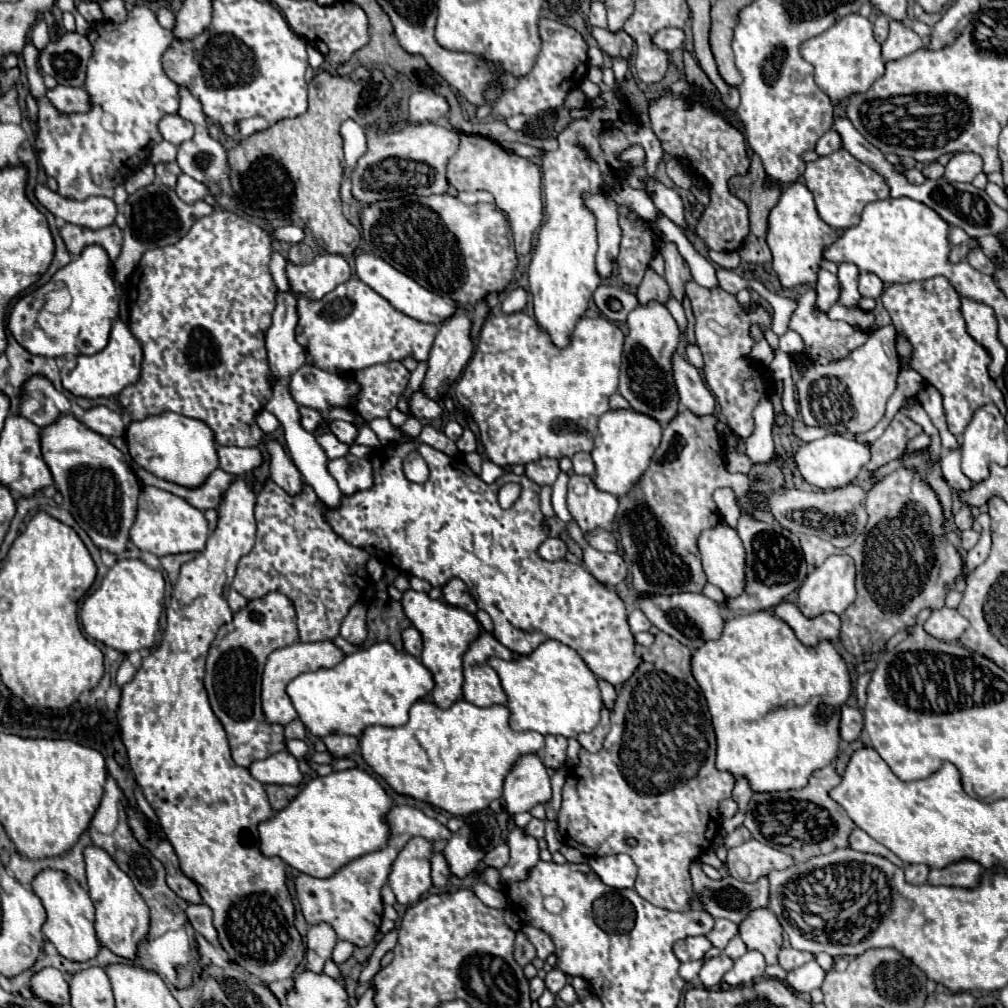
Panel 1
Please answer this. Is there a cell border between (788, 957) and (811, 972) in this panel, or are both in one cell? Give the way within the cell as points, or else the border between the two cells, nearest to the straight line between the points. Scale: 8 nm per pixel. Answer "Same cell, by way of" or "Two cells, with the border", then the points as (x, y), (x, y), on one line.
Two cells, with the border (787, 972), (790, 972), (791, 970), (794, 970), (795, 968), (798, 968), (799, 966), (802, 966), (803, 964), (806, 964), (807, 962), (816, 959)

